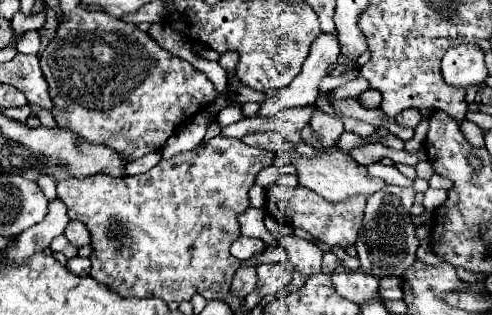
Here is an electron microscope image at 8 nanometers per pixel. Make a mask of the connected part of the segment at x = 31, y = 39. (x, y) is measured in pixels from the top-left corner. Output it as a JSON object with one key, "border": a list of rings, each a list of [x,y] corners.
{"border":[[[29,30],[25,32],[19,42],[17,42],[17,52],[23,52],[23,54],[37,54],[41,48],[41,34],[39,30]]]}

